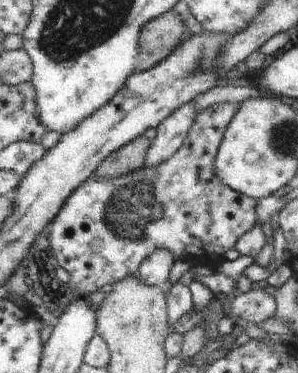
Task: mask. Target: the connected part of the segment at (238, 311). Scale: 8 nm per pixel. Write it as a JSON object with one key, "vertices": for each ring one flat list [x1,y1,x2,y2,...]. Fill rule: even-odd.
{"vertices":[[259,288,238,295,231,304,231,319,234,324,238,319,256,323,272,317,276,310,274,297]]}

